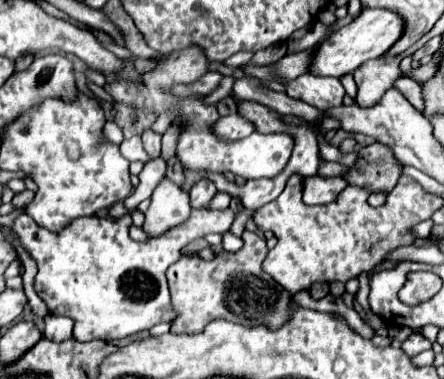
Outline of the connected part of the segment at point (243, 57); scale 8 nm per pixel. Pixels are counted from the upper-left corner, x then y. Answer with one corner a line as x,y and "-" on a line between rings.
242,51
226,59
223,63
230,67
240,67
250,61
253,55
252,52

